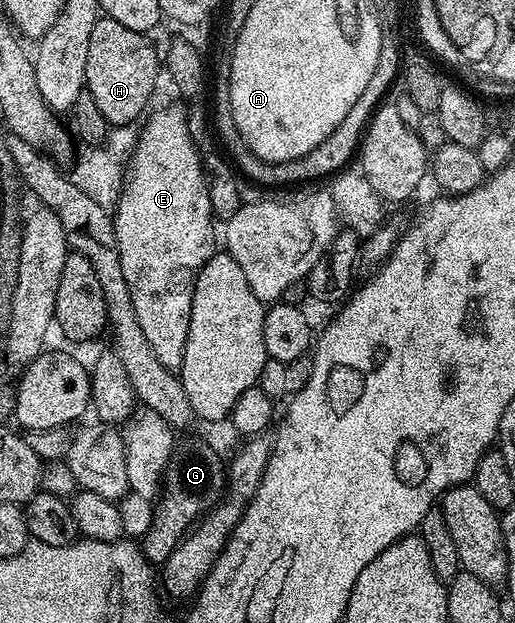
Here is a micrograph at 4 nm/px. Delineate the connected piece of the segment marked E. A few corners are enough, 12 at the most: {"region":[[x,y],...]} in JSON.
{"region":[[182,105],[138,131],[113,207],[121,271],[165,369],[216,253]]}

